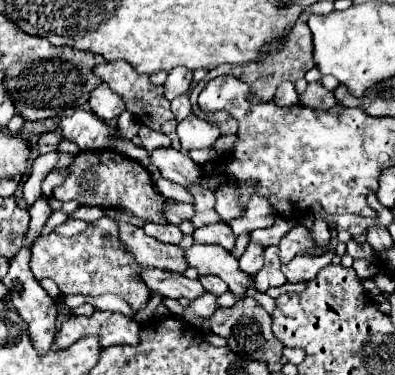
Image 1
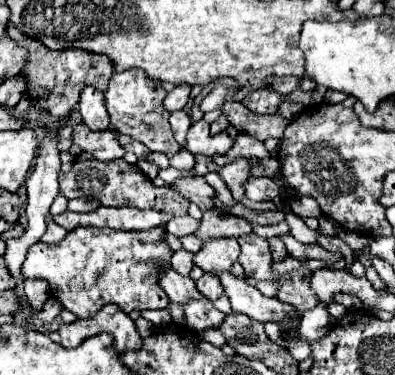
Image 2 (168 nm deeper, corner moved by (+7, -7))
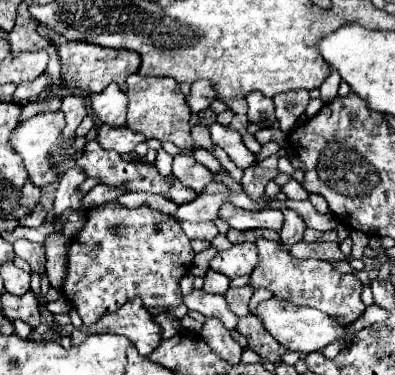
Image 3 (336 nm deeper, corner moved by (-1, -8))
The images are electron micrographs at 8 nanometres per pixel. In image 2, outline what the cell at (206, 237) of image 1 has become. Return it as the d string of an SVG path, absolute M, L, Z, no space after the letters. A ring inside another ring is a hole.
M216 239L204 241L204 247L194 255L194 263L210 273L230 271L240 255L240 245L236 239Z

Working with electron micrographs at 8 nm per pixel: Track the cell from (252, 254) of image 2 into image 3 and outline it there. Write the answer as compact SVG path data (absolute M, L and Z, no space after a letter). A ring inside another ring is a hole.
M266 238L256 240L256 248L258 264L250 276L250 284L254 288L270 288L274 296L292 300L296 306L318 308L332 316L338 324L352 324L364 312L366 306L360 300L362 282L356 276L340 274L324 260L296 260L290 256L286 246Z

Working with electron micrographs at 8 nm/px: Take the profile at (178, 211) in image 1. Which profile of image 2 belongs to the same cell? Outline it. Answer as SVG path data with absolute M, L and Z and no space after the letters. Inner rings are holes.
M184 215L184 217L174 217L172 221L168 221L166 225L166 231L174 237L184 237L184 235L192 235L196 233L198 229L198 221L194 221L190 215Z

